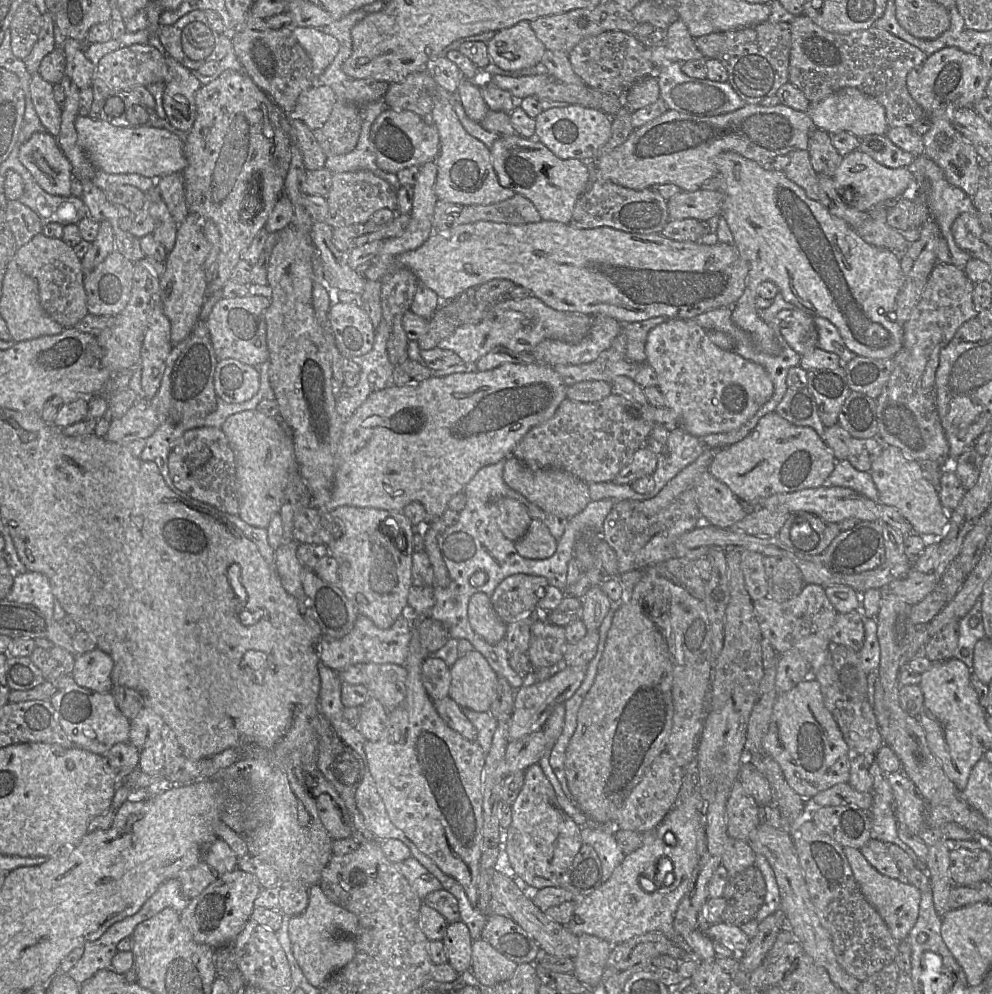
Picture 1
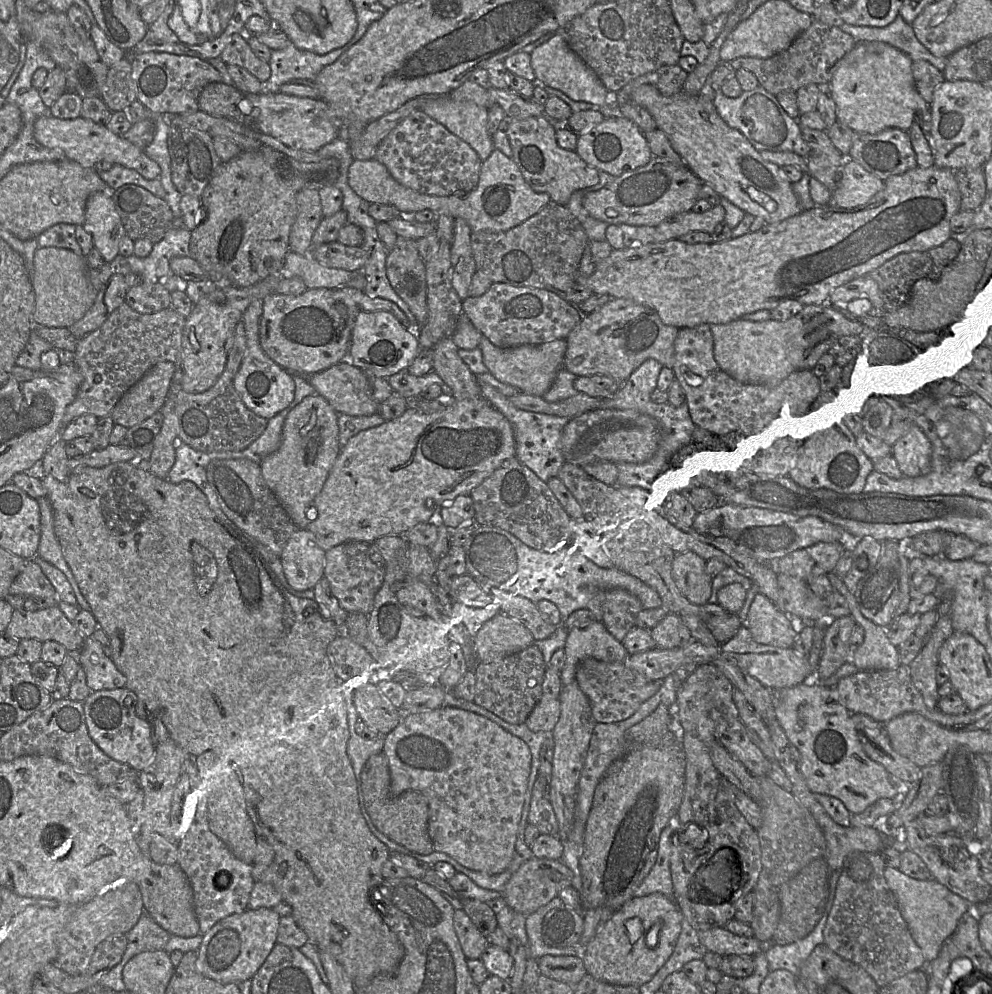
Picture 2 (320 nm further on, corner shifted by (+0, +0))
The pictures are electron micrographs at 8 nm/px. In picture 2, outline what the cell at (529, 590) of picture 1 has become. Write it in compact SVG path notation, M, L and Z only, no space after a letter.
M469 575L454 578L447 594L454 601L469 608L501 611L500 607Z

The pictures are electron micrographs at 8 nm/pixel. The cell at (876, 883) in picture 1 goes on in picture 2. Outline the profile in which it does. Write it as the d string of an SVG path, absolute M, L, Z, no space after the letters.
M890 866L885 867L884 876L897 900L900 912L911 936L921 949L925 960L931 962L938 957L945 942L953 935L961 917L970 910L970 903L933 879L917 880L902 873L899 869Z

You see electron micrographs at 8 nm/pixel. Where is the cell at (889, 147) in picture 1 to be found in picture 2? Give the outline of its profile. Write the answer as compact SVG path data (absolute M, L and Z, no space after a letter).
M887 128L878 134L854 132L847 159L855 160L883 181L918 166L909 133Z

